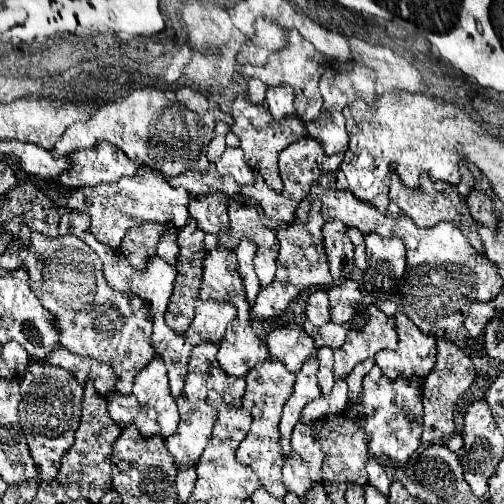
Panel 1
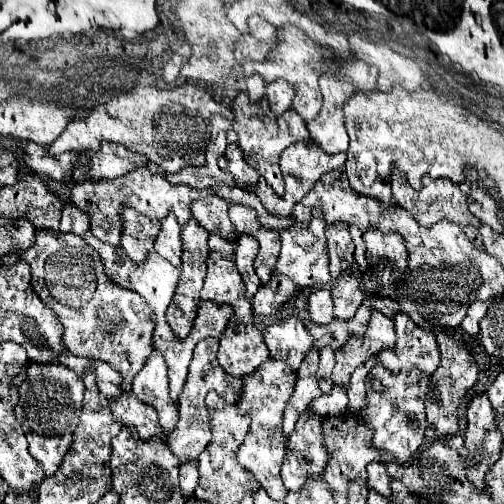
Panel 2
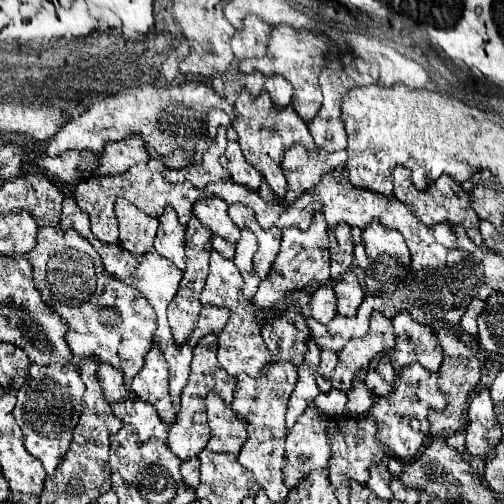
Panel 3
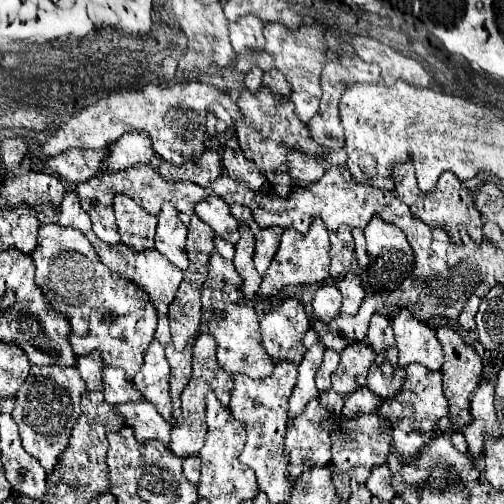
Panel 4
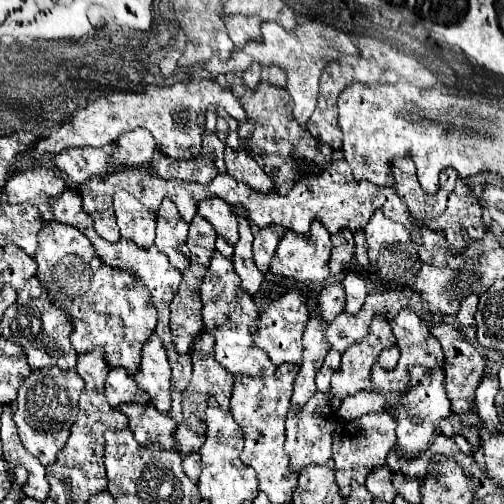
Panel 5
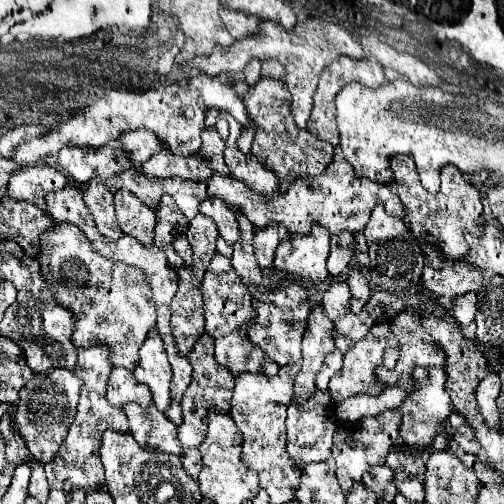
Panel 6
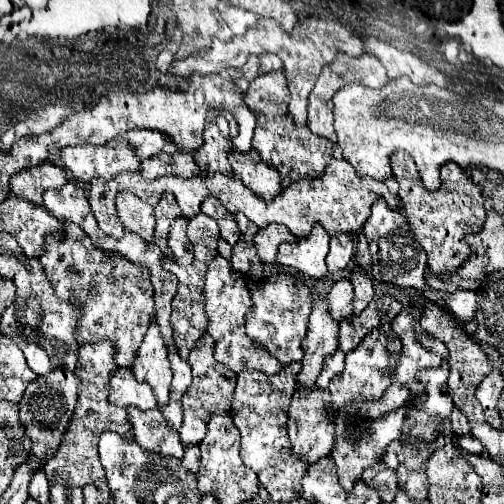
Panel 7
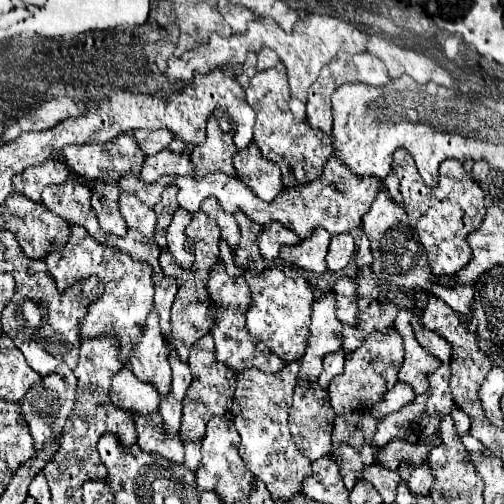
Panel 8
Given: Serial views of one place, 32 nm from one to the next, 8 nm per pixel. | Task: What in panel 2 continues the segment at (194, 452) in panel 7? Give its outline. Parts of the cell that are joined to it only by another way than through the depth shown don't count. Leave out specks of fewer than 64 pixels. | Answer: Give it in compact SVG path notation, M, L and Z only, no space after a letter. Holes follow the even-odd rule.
M192 460L192 462L186 462L180 466L180 488L182 492L188 496L194 492L198 484L198 462Z

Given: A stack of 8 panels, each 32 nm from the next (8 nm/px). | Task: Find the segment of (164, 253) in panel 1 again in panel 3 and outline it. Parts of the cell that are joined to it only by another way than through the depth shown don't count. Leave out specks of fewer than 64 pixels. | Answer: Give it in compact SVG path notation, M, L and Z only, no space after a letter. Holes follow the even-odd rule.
M166 206L164 216L158 218L160 226L154 238L154 250L168 258L174 266L178 266L180 270L186 268L186 254L184 254L184 226L178 224L178 216L176 210Z

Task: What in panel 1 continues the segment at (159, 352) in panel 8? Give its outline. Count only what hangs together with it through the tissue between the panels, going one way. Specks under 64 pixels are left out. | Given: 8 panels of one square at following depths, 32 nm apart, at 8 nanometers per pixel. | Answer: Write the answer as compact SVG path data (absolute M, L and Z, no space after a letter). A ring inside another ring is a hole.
M158 354L134 378L134 396L140 400L140 404L150 406L158 412L162 438L168 438L172 436L172 432L176 432L178 408L174 398L170 396L164 360Z

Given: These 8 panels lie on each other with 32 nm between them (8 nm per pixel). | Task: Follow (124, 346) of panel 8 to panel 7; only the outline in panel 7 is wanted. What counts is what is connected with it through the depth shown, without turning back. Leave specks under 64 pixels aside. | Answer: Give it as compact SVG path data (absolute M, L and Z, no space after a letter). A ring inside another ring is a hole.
M68 222L68 236L64 236L64 240L48 236L48 252L42 256L42 262L48 278L54 280L52 284L58 296L64 300L76 300L78 306L84 306L84 312L78 320L76 340L80 344L104 338L112 340L116 346L116 362L124 368L130 368L136 348L148 330L148 320L154 316L150 270L126 260L124 256L96 248L88 234L72 222Z

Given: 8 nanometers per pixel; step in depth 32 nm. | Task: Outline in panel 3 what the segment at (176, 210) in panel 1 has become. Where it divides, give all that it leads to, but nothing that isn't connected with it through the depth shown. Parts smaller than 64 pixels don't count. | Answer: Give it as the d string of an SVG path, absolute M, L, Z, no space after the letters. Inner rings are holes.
M136 164L134 168L126 170L120 176L92 176L92 178L76 184L72 194L74 194L76 202L80 204L80 208L94 218L94 236L98 240L102 240L102 242L108 242L108 244L118 244L120 242L118 240L118 220L114 216L114 202L116 202L118 196L130 198L138 208L142 208L148 216L154 216L154 218L158 218L164 212L166 204L172 204L176 208L176 212L178 212L180 224L184 224L184 226L192 218L194 202L204 198L204 190L194 188L188 182L172 184L172 182L164 180L162 174L152 172L148 168L148 164Z

